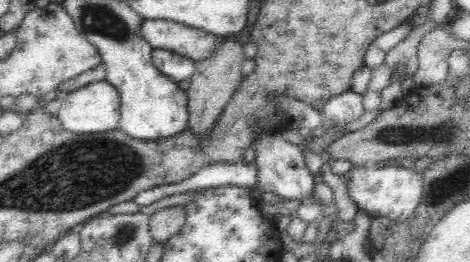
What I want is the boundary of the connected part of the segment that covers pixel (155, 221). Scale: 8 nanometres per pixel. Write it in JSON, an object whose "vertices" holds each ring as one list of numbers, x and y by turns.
{"vertices":[[169,206,150,215,150,234,153,241,164,243,172,235,179,233,186,225,187,210,184,206]]}

